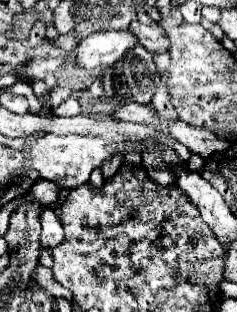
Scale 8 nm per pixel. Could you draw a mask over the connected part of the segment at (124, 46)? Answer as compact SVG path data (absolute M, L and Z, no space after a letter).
M129 30L95 32L77 44L75 62L81 70L99 72L119 62L129 48L137 44L137 38Z

